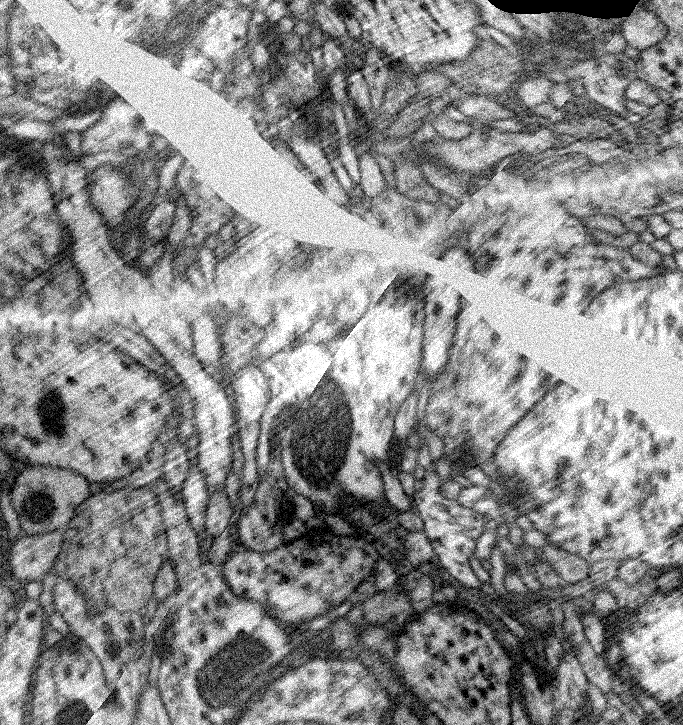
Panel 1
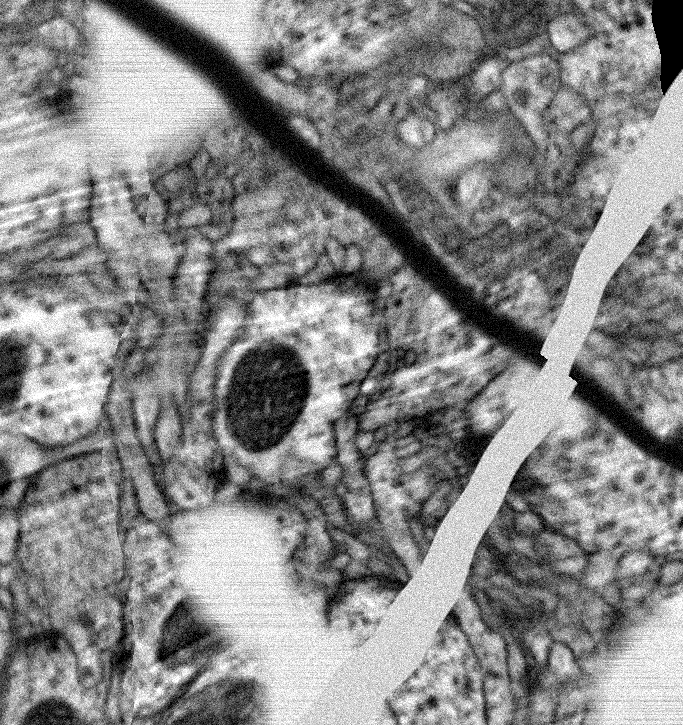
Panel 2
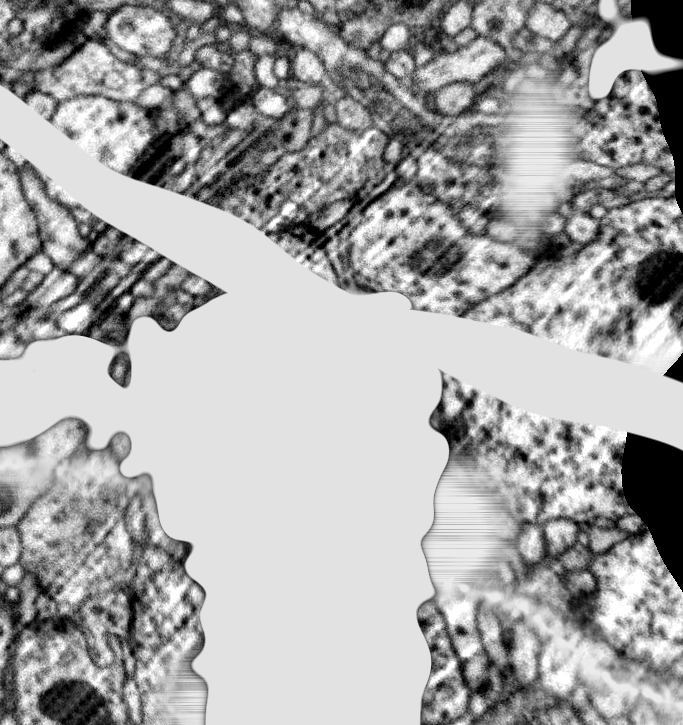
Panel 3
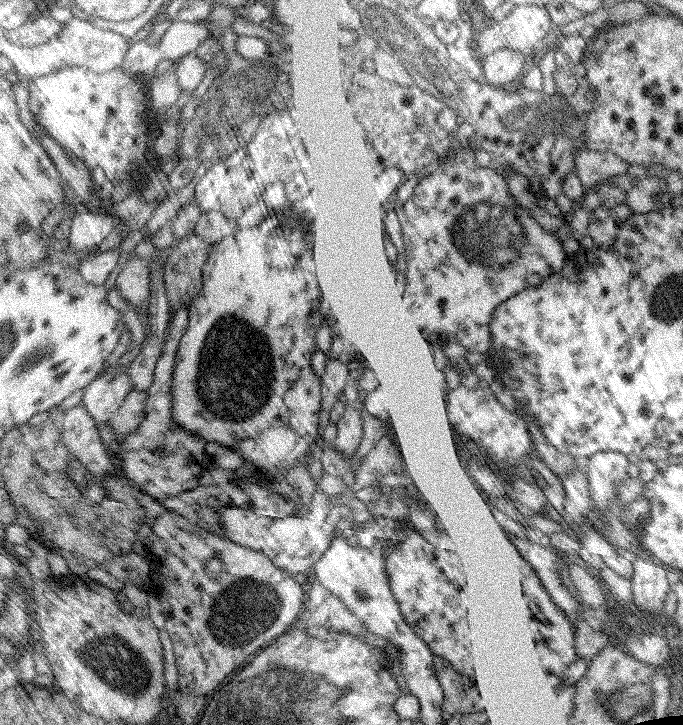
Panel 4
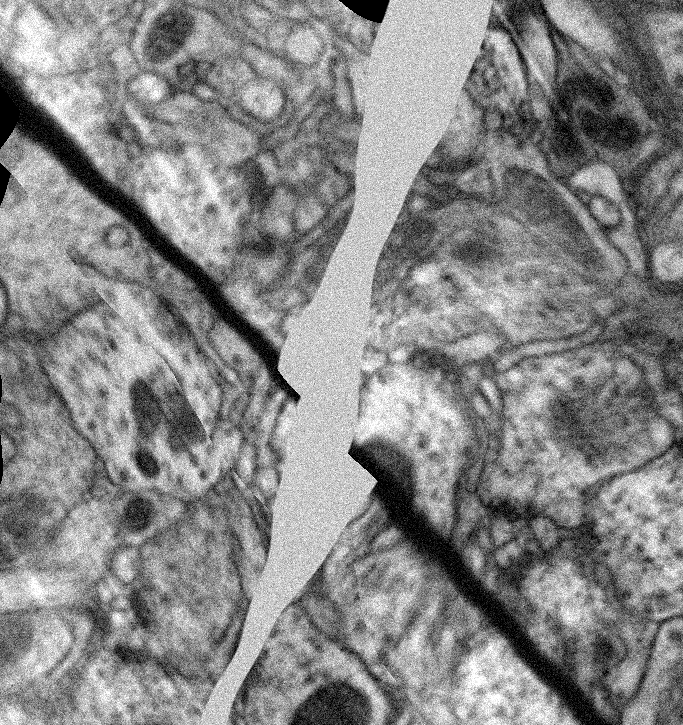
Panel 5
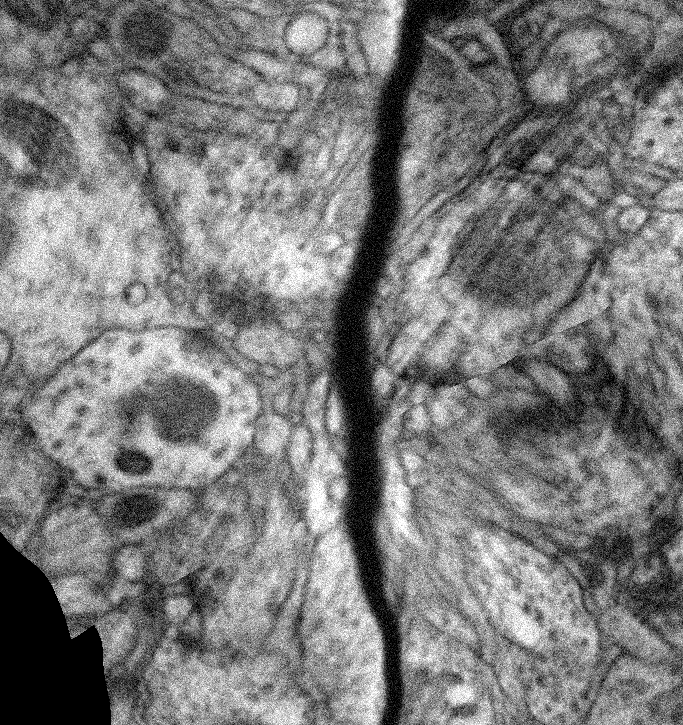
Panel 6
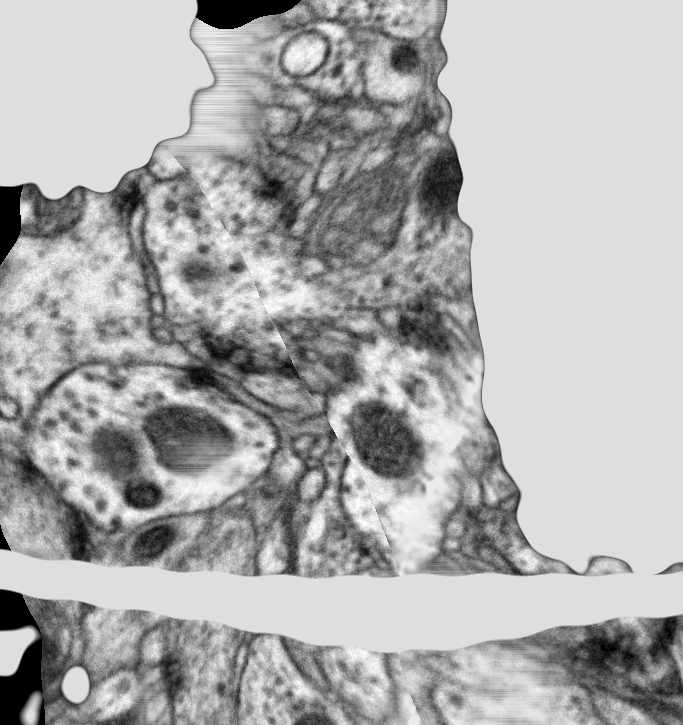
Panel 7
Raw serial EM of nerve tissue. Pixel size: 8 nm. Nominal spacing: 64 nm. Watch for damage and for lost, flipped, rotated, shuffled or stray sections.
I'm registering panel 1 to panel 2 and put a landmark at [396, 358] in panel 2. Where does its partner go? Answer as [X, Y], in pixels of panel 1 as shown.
[427, 386]

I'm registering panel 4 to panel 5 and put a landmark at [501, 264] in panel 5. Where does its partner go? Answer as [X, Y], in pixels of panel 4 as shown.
[386, 99]

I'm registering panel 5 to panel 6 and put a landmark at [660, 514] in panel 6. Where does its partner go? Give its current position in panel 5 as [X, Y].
[604, 640]

